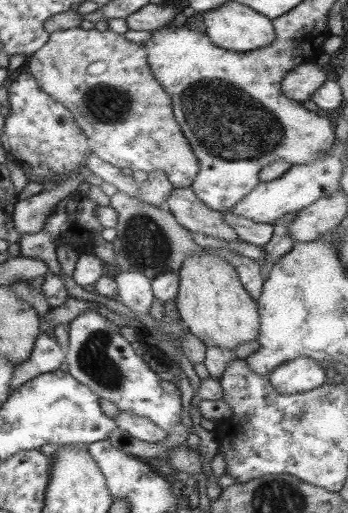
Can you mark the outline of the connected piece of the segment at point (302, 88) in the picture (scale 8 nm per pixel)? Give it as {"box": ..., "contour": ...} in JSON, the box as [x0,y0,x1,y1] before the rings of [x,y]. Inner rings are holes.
{"box":[279,63,327,102],"contour":[[[299,63],[297,67],[285,71],[279,88],[281,94],[296,102],[309,100],[309,95],[327,79],[325,72],[313,63]]]}

